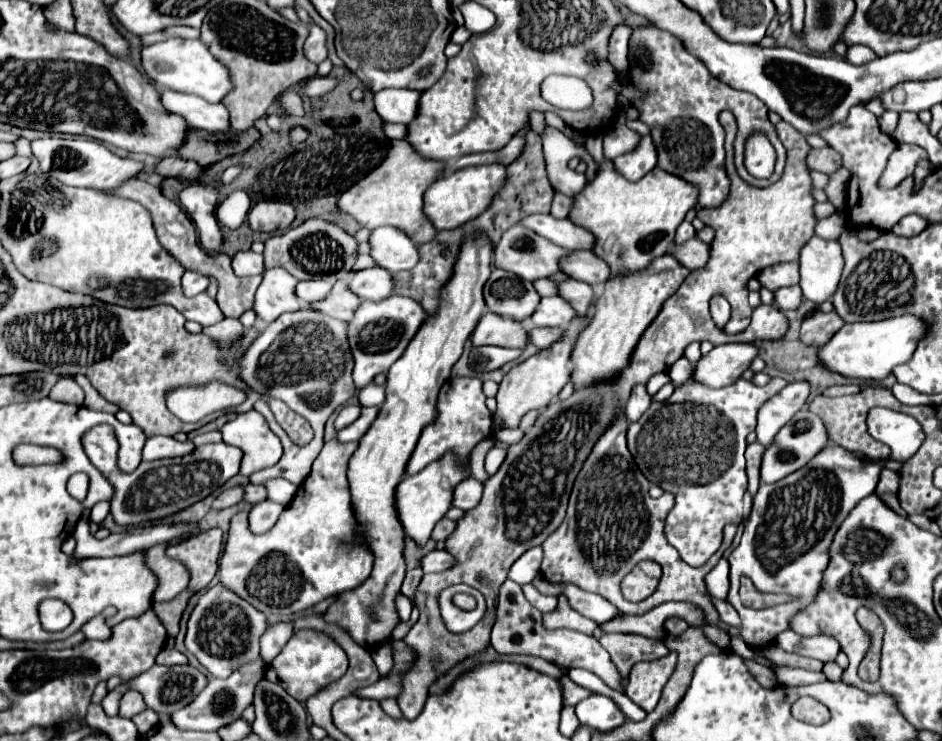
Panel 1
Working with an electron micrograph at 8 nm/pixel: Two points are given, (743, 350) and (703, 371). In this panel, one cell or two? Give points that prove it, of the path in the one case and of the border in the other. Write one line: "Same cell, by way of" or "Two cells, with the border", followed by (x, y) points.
Same cell, by way of (722, 355)

